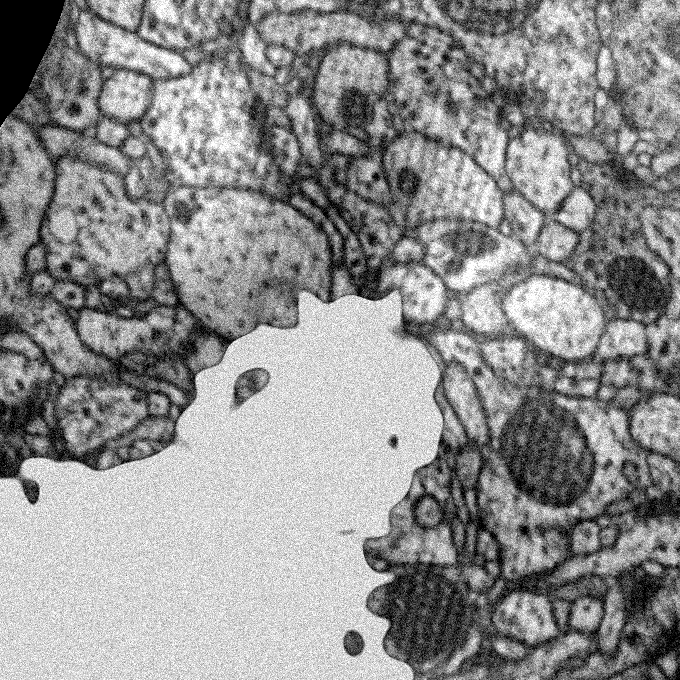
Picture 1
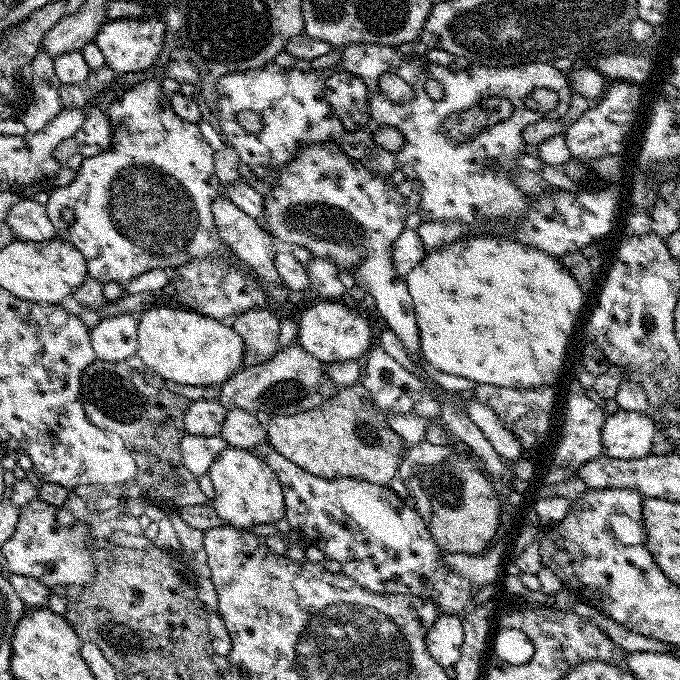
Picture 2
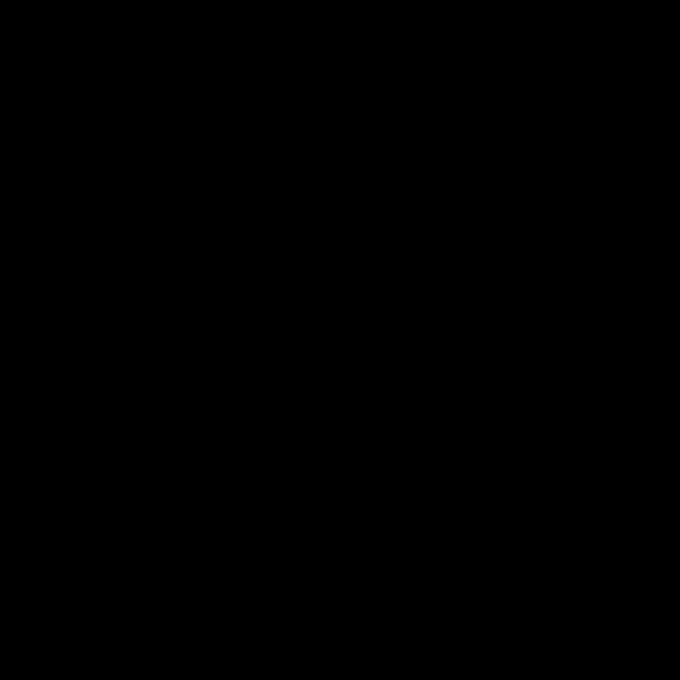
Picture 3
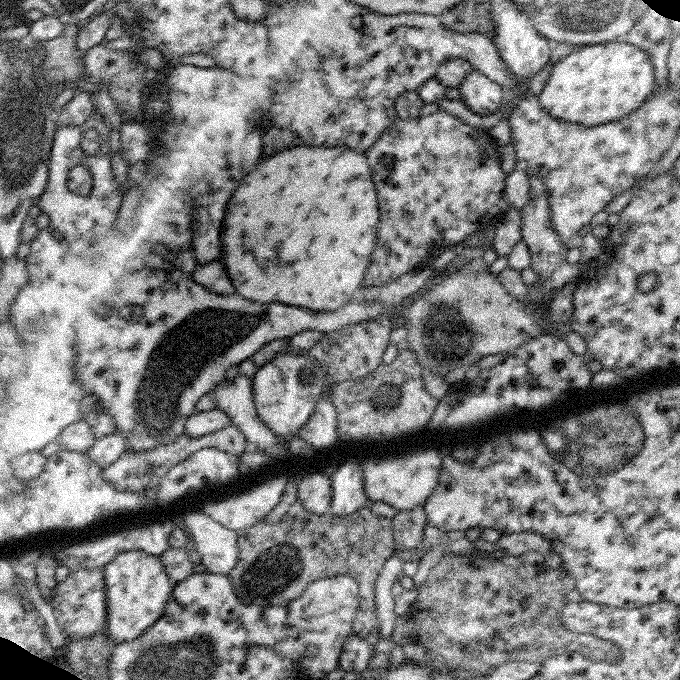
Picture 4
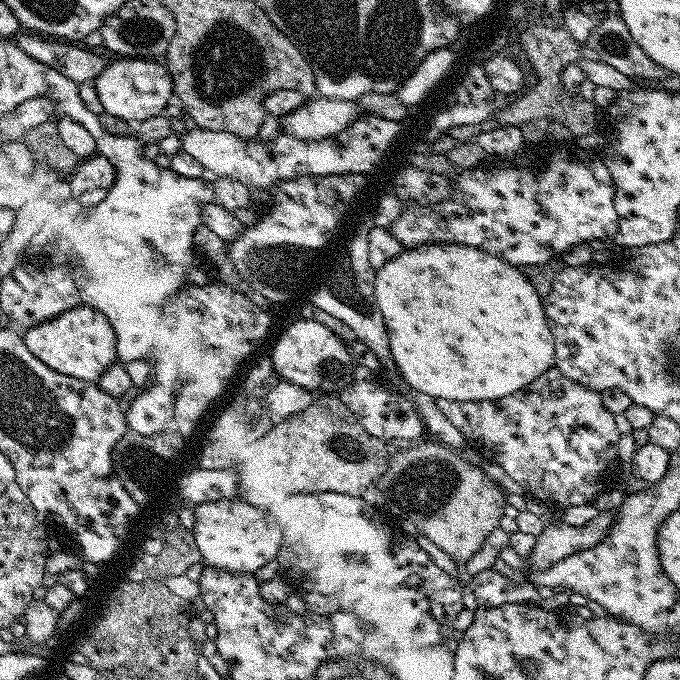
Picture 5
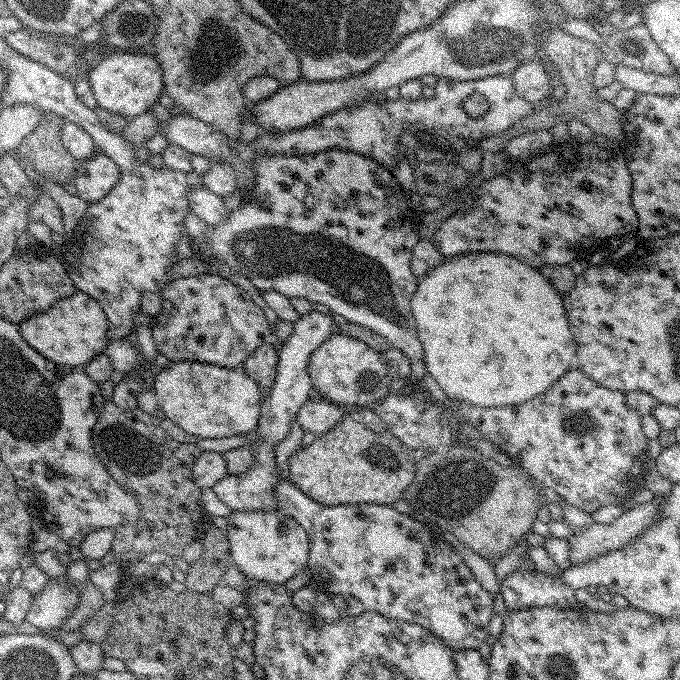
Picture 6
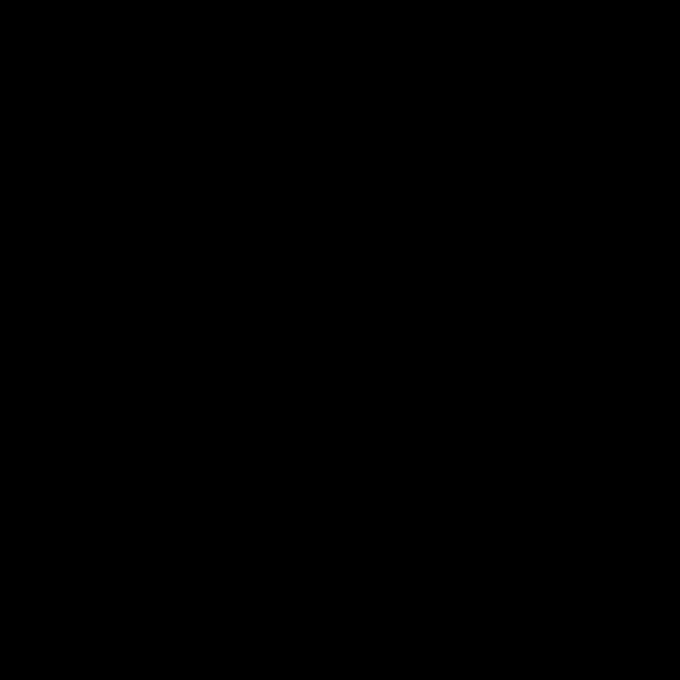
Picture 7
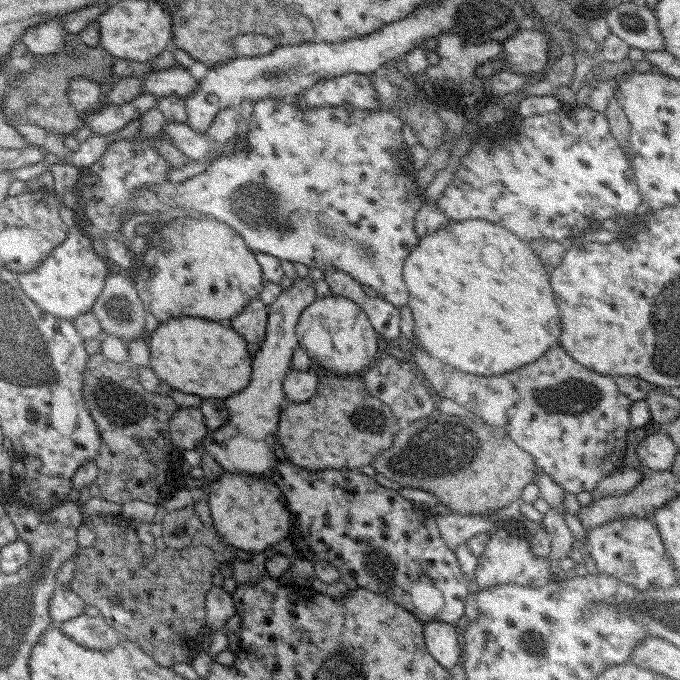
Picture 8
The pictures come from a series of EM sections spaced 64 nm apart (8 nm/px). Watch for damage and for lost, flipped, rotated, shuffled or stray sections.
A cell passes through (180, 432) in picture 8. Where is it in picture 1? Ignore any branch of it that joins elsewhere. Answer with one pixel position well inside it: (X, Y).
(555, 242)

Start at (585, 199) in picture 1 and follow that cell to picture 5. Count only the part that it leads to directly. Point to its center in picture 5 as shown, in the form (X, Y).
(201, 486)

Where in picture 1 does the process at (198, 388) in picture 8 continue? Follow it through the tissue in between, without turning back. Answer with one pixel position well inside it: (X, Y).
(562, 319)

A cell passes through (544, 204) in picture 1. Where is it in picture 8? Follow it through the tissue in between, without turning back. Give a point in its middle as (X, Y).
(252, 514)

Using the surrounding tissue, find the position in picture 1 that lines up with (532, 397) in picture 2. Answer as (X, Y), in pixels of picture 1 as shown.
(249, 179)

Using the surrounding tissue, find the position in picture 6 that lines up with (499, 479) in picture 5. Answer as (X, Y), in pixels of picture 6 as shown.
(528, 480)

